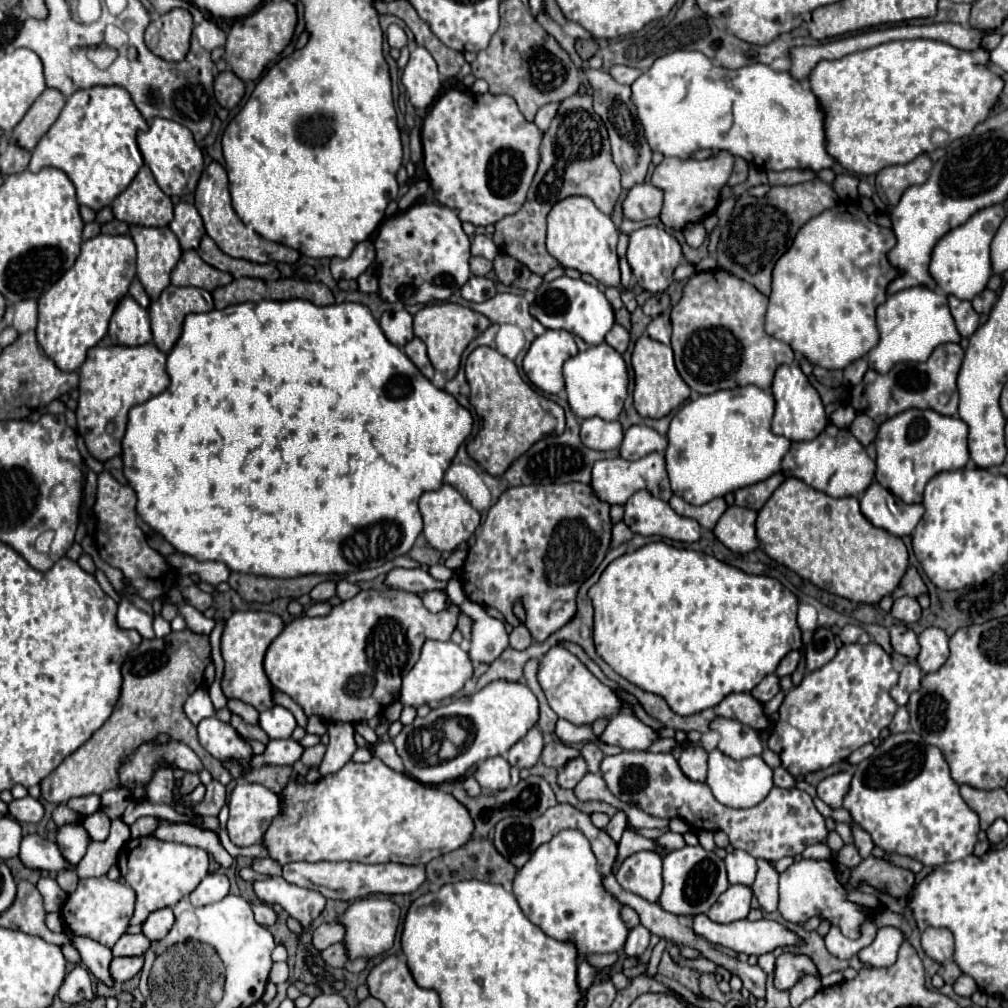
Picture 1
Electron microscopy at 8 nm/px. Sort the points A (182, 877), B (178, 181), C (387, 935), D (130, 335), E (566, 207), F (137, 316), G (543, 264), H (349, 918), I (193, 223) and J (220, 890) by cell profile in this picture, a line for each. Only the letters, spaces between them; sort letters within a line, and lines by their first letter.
A
B
C H
D F
E
G
I
J

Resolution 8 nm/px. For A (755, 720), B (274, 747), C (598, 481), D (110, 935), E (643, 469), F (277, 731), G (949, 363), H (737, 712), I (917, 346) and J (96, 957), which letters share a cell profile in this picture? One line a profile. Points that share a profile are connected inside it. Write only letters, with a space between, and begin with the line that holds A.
A H
B
C E
D
F
G
I
J

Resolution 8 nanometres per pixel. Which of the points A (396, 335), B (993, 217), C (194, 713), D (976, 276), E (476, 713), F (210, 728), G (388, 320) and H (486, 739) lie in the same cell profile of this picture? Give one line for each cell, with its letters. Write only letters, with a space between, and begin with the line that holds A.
A G
B D
C
E H
F

